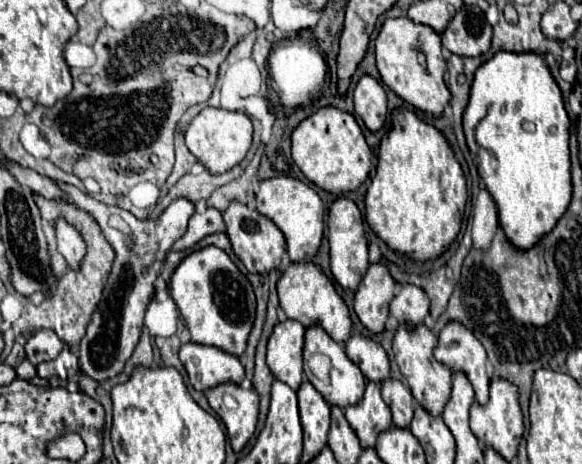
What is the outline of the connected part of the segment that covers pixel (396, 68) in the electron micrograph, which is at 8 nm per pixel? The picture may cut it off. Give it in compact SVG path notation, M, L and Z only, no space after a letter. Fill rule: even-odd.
M408 17L388 19L376 39L376 67L382 83L394 91L400 99L414 105L416 109L440 117L444 107L450 103L452 95L444 83L446 61L442 57L441 37L426 25L416 25ZM418 51L424 57L418 57Z

